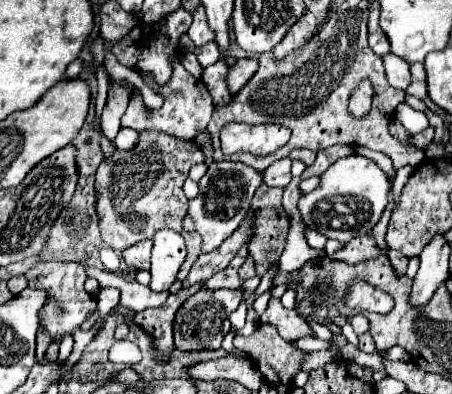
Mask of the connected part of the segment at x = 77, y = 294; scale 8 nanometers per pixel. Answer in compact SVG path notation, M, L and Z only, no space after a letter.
M47 261L47 263L35 263L27 273L27 287L41 287L49 299L45 301L45 307L39 313L39 327L49 333L51 341L61 341L65 335L73 335L73 331L81 329L81 325L89 319L89 315L97 313L97 301L91 293L83 289L85 273L83 267L77 263L59 263L59 261Z

